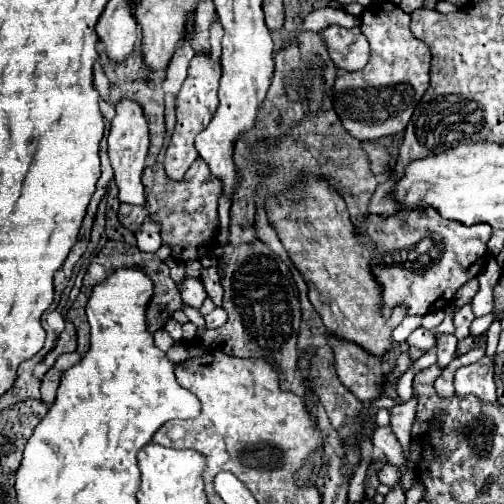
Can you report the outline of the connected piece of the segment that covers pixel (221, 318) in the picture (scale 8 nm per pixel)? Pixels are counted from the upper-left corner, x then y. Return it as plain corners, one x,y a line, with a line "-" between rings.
223,306
215,308
211,314
205,316
205,326
207,328
221,328
225,322
227,322
227,312
225,312

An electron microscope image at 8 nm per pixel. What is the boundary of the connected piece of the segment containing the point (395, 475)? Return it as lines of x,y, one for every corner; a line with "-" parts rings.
385,464
381,470
379,470
379,482
381,484
387,484
387,486
395,486
401,478
401,472
397,466
393,464

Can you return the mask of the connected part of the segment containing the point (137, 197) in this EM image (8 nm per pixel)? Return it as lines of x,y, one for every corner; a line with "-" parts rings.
121,100
117,104
117,114
109,128
109,158
111,158
111,166
115,170
119,200
123,204
145,206
145,188
141,184
141,174
145,168
147,148
149,148
149,130
147,130
147,120
143,116
141,106
133,104
131,100

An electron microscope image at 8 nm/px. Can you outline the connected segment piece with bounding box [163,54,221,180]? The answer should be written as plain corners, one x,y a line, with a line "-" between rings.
205,54
193,56
187,80
185,80
181,92
177,94
177,126
175,126
175,132
167,146
165,160
163,160
165,172
171,180
181,180
183,174
189,170
189,166
195,162
195,158
199,158
199,152
193,142
195,142
195,136
209,124
209,120
213,118
213,112
217,108
219,76
221,76
221,70
209,56
205,56

